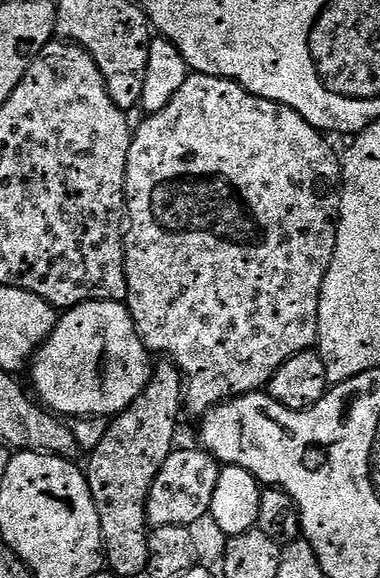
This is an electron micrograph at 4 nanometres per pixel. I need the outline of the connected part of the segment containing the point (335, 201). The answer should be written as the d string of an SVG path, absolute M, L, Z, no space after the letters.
M189 74L186 82L182 82L182 90L174 94L170 100L170 106L166 110L153 112L137 127L132 134L132 145L126 158L126 182L124 183L124 198L126 201L126 235L124 237L124 265L126 266L126 286L128 287L128 299L126 301L128 312L136 323L136 333L142 338L142 342L148 347L149 353L159 354L161 357L172 360L180 371L184 373L184 404L197 418L208 415L212 409L236 396L245 396L251 392L267 389L269 382L278 374L278 370L294 354L309 351L318 340L318 306L320 305L320 291L322 282L326 278L326 270L330 270L330 262L334 258L334 246L338 234L338 222L340 221L340 185L342 183L342 160L336 152L327 144L325 133L319 128L310 126L302 114L290 110L290 106L282 106L278 102L270 102L266 98L258 98L250 94L234 80L223 80L220 76L201 76Z

